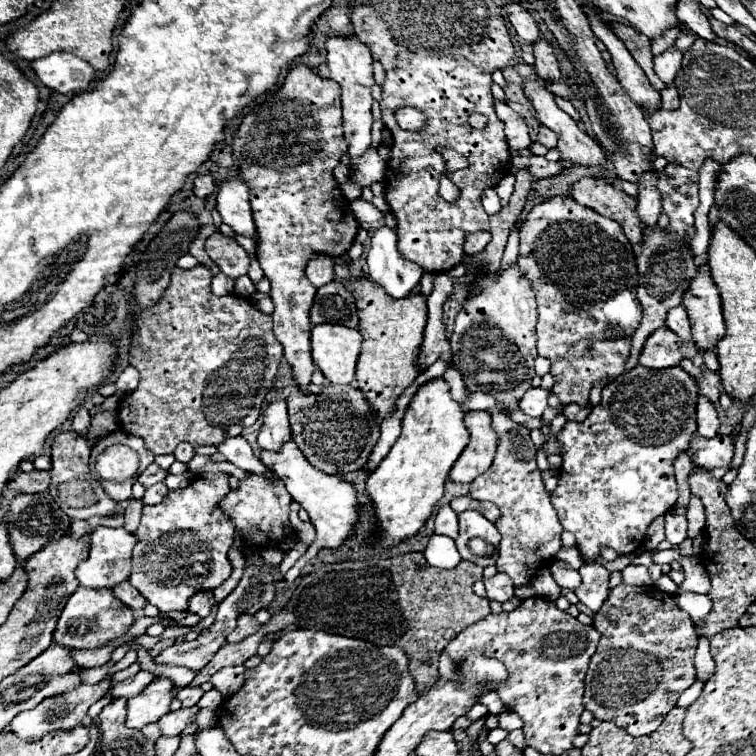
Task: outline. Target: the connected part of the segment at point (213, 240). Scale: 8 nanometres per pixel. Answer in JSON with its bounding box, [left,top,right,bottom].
[205,232,249,278]

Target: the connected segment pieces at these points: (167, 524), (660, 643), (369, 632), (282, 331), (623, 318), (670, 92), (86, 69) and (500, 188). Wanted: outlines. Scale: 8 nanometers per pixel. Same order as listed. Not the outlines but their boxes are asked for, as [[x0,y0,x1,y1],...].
[[129,472,235,612],[585,582,697,736],[191,552,491,696],[233,64,359,392],[517,196,641,406],[661,86,679,110],[33,52,95,94],[495,174,515,200]]

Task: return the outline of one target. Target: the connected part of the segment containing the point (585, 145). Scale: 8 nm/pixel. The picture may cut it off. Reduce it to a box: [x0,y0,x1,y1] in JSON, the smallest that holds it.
[517,64,607,168]

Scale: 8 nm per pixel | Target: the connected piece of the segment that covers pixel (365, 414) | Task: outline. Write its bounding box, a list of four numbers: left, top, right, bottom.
[287,384,379,474]

